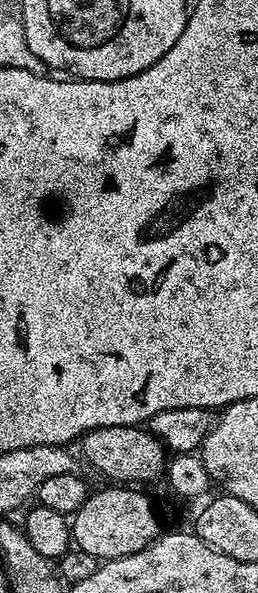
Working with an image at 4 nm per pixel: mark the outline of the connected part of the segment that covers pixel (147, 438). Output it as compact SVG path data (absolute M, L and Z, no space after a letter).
M114 425L113 427L99 427L98 429L94 429L93 431L87 431L84 436L79 440L78 446L80 446L79 454L82 456L84 454L84 459L89 463L90 466L93 467L94 470L97 471L100 475L105 475L105 480L111 481L116 485L144 485L140 483L152 483L156 478L163 476L166 471L166 449L161 445L154 436L149 433L143 426L137 425L135 427L123 427L122 425Z

